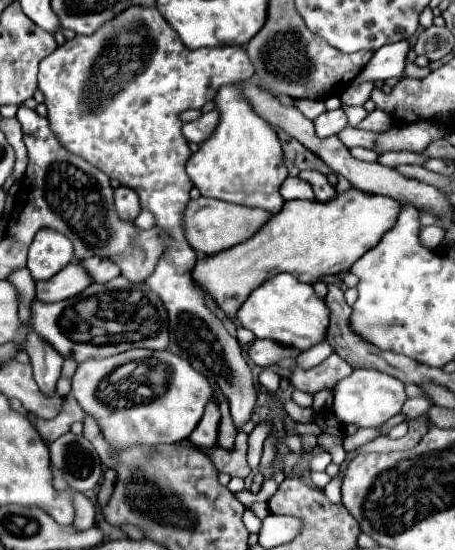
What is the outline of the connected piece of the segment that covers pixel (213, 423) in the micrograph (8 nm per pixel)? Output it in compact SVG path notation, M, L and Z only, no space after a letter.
M210 400L208 406L206 406L206 410L204 410L204 416L202 416L202 420L198 422L198 426L194 428L190 440L192 440L196 446L202 446L202 448L212 448L212 446L216 446L218 422L220 422L218 404L216 404L214 400Z

